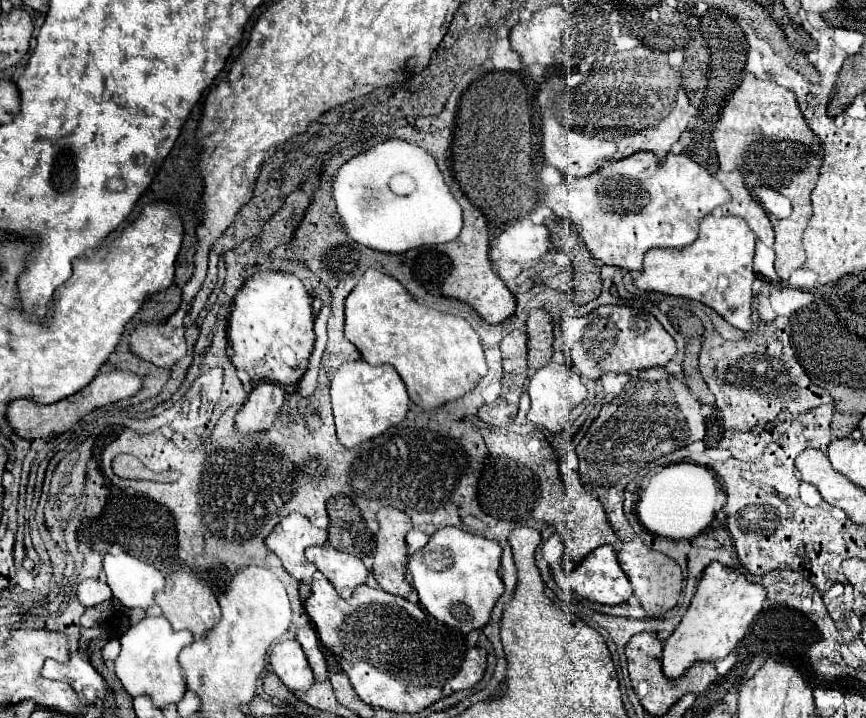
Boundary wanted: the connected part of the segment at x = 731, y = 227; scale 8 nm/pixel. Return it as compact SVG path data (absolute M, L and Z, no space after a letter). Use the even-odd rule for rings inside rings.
M707 215L701 219L701 231L695 243L683 249L653 249L645 253L643 271L633 281L641 291L657 291L673 297L685 297L705 303L715 309L727 323L737 329L751 331L751 285L755 281L753 271L753 255L755 255L755 235L749 225L741 217L713 217Z

